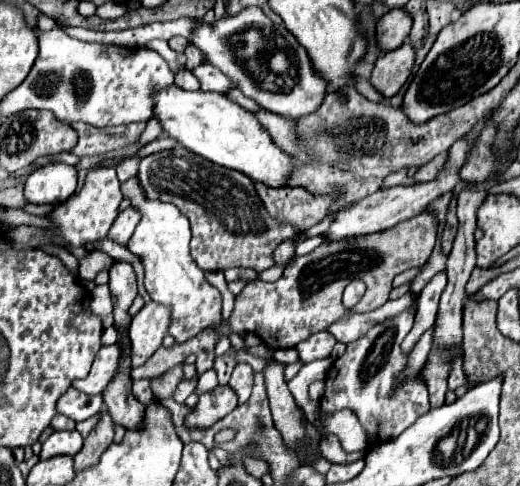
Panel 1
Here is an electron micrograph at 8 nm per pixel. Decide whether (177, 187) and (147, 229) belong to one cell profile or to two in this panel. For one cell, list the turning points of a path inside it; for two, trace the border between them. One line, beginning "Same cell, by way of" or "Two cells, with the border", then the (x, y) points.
Two cells, with the border (138, 176), (142, 190), (145, 190), (148, 198), (175, 205), (189, 219), (192, 233), (190, 252), (197, 267), (200, 267), (205, 272)

